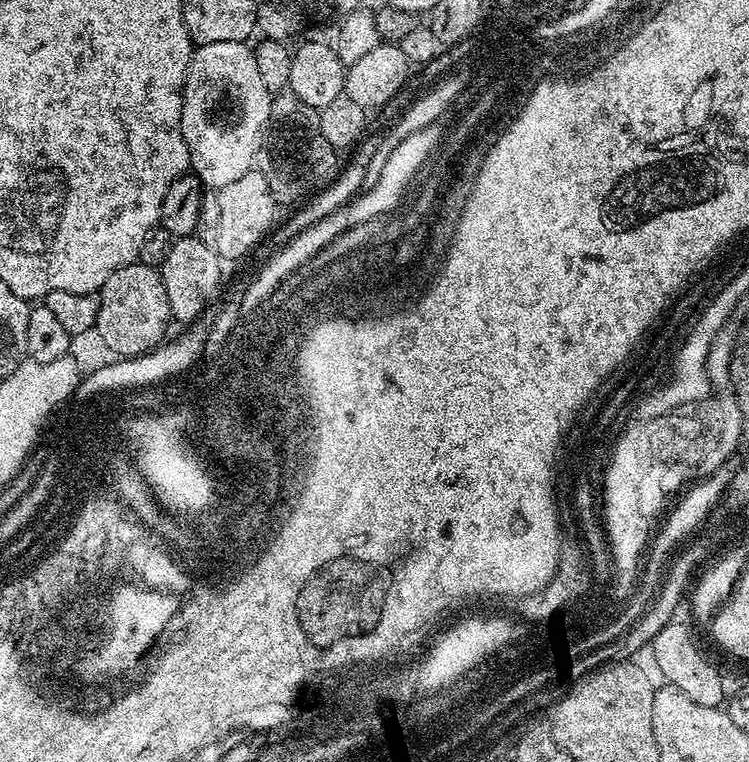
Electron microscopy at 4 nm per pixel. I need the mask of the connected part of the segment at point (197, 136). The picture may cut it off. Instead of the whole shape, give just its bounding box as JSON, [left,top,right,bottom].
[180,42,273,190]

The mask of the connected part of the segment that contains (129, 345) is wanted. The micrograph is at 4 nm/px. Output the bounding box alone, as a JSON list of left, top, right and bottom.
[95,263,173,358]

